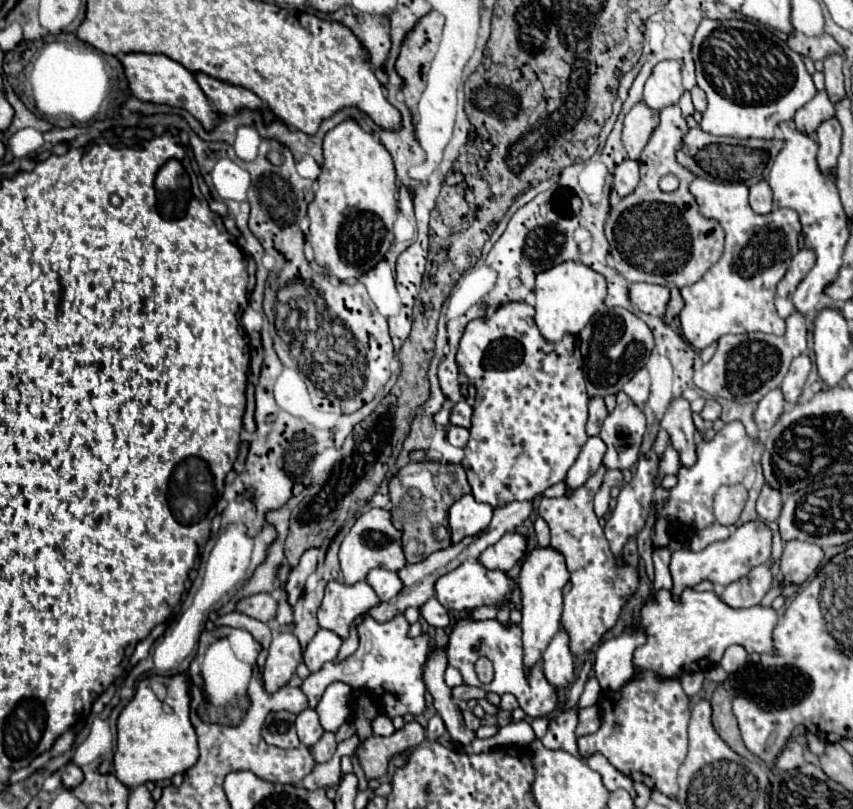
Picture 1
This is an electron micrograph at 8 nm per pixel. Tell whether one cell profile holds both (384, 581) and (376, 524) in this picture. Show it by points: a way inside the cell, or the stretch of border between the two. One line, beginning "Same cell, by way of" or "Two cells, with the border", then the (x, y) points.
Two cells, with the border (366, 581), (368, 572), (374, 568), (385, 568), (386, 570), (398, 573)

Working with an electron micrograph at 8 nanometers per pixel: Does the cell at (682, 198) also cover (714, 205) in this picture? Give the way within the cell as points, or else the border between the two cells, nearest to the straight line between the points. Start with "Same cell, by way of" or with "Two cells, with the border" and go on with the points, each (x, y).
Two cells, with the border (724, 231), (718, 221), (715, 221), (713, 218), (706, 218), (700, 212), (696, 197), (689, 189), (690, 184), (697, 177)

